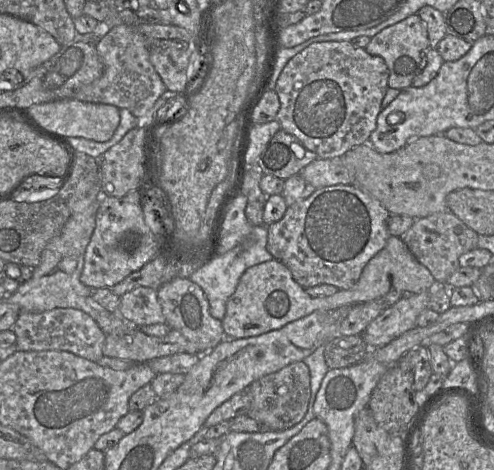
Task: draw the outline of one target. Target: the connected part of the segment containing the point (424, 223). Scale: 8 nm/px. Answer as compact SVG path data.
M450 211L415 220L400 238L438 284L446 284L447 279L460 267L459 257L462 254L478 247L478 234Z

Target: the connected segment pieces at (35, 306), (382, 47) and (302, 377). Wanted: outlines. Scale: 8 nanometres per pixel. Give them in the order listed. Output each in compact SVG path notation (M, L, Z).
M96 200L80 212L74 212L61 232L47 243L39 264L33 269L32 277L21 283L13 294L6 295L5 300L18 305L21 312L42 312L54 308L81 310L99 325L105 335L118 334L129 327L135 327L126 325L117 313L108 311L94 301L89 295L90 288L80 281L85 251L95 229L98 209L99 200Z
M413 14L370 38L365 50L368 54L384 60L389 70L388 87L401 91L411 87L415 77L425 68L427 64L425 52L429 47L426 25L418 14Z
M303 361L294 362L254 381L247 390L250 396L248 415L268 430L286 430L299 423L307 412L311 396L310 371Z

